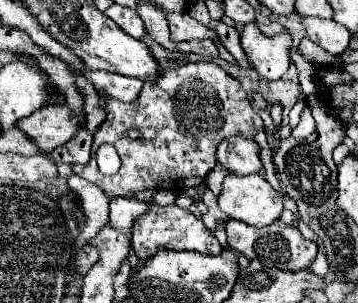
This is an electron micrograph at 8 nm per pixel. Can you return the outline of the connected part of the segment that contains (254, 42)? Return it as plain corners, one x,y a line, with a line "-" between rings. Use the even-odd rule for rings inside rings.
249,23
241,33
241,45
261,77
275,81
287,73
291,63
289,51
293,47
293,37
287,29
273,37
265,37
255,23

